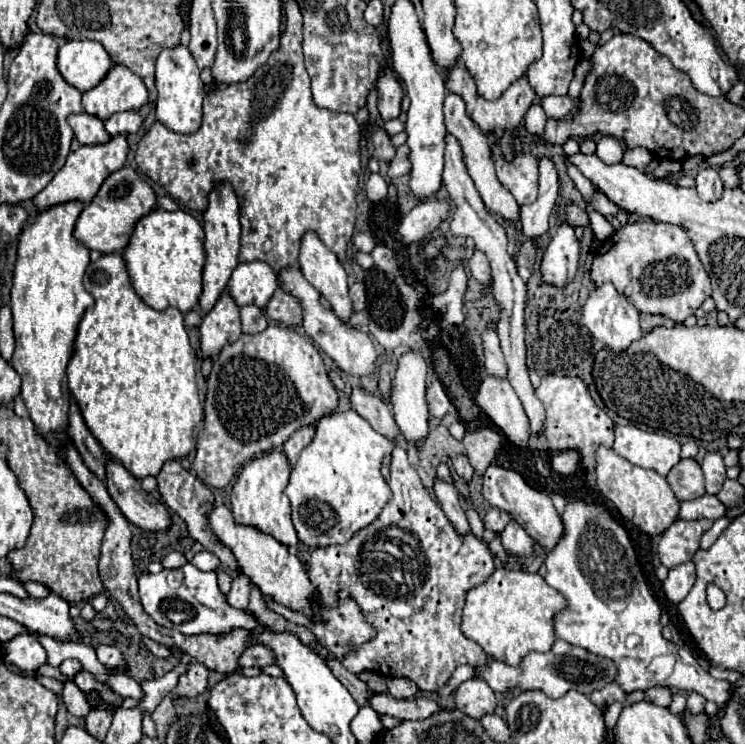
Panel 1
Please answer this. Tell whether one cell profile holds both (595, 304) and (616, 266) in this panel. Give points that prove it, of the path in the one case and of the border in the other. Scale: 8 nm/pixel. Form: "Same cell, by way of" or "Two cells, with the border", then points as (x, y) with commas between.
Two cells, with the border (594, 285), (614, 284), (615, 288), (621, 294), (624, 294), (627, 300), (640, 313)

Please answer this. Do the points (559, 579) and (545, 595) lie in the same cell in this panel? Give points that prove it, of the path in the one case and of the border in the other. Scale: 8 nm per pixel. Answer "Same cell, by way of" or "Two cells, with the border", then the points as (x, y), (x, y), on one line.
Two cells, with the border (544, 578), (545, 582), (551, 588), (560, 592), (567, 601), (567, 606), (560, 612), (557, 612), (553, 618), (556, 639)

